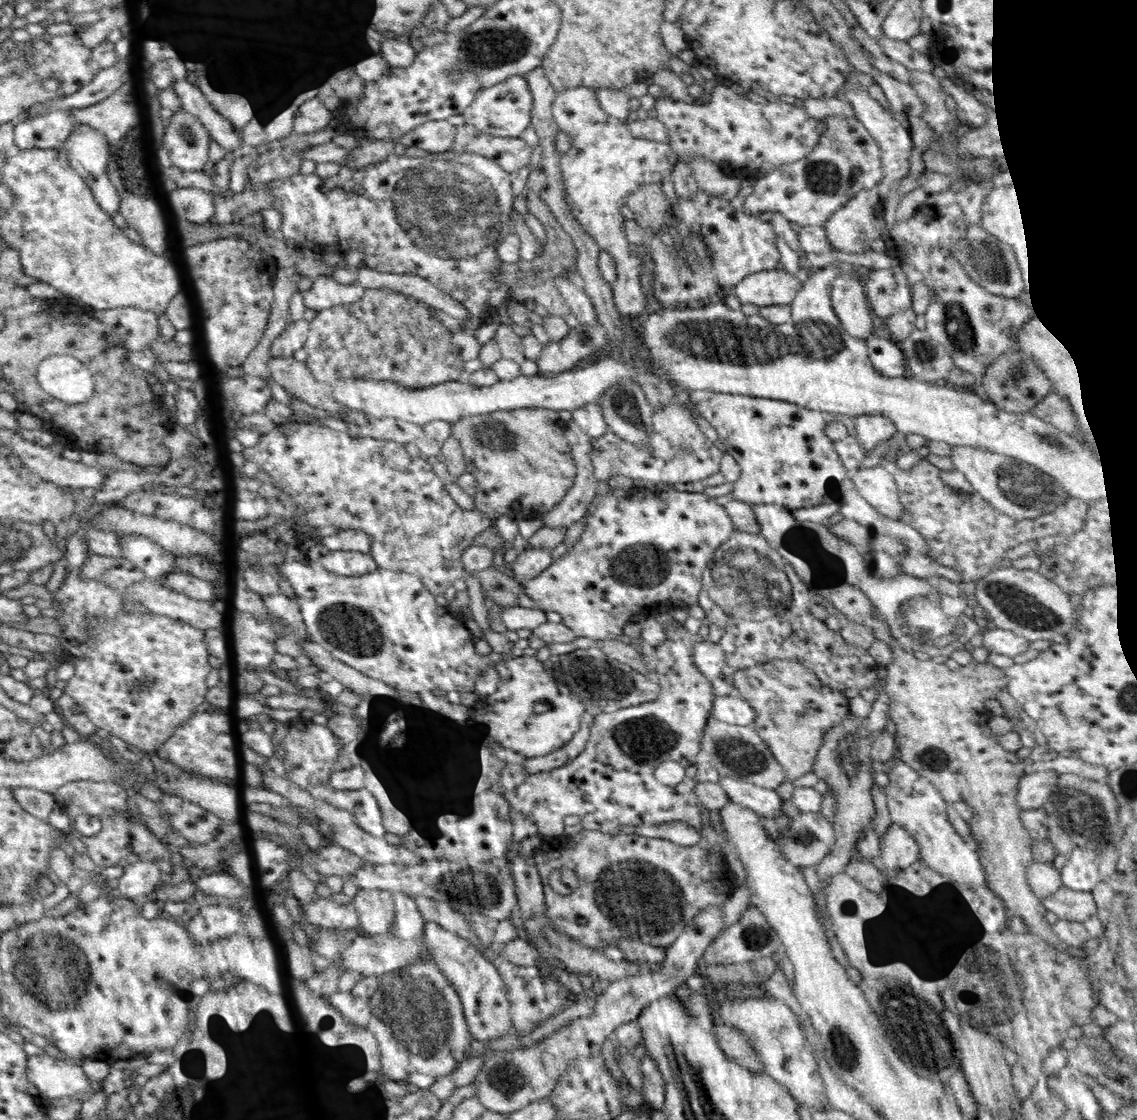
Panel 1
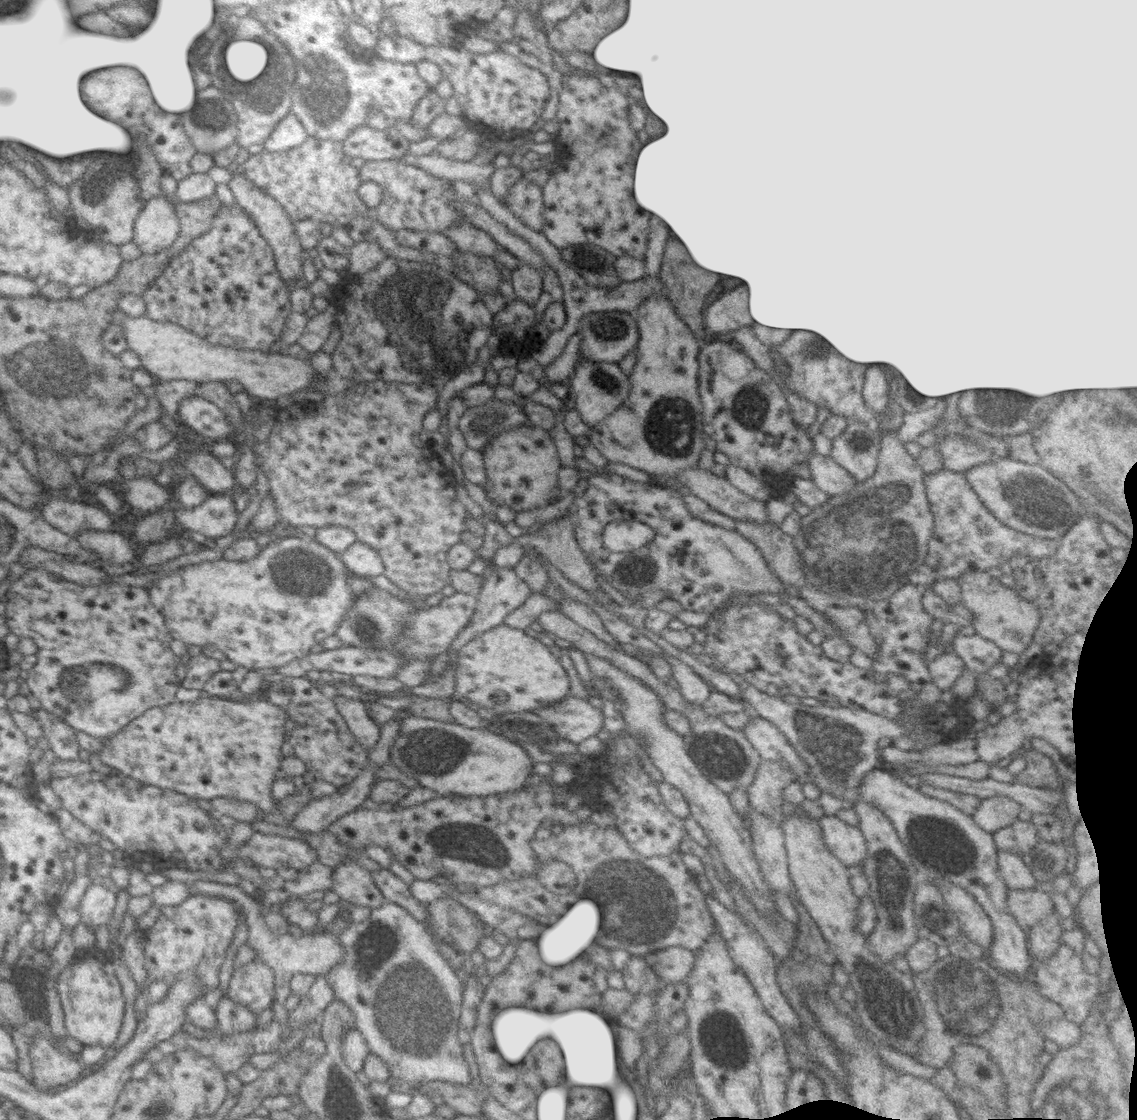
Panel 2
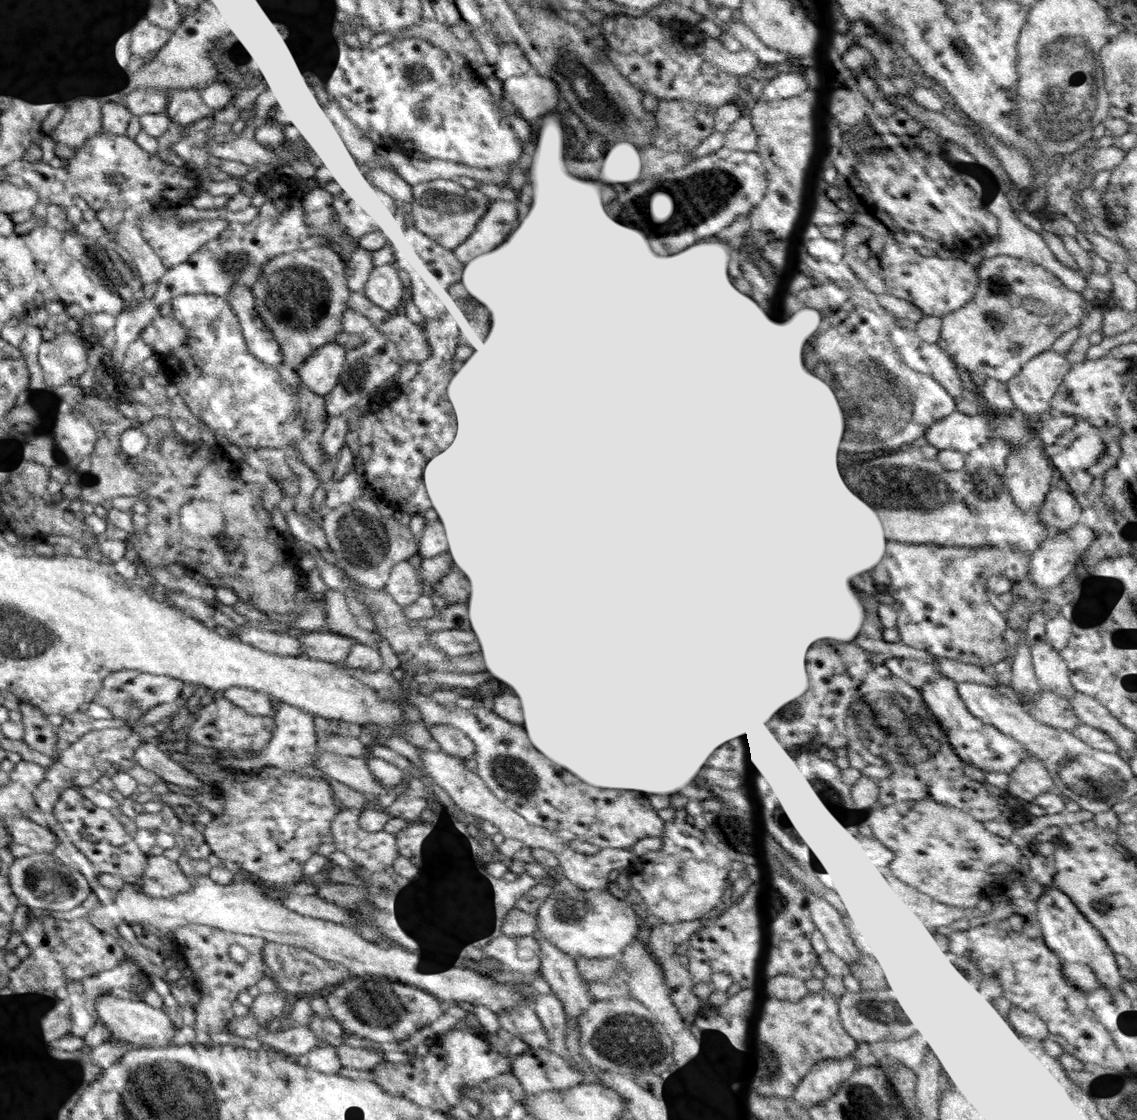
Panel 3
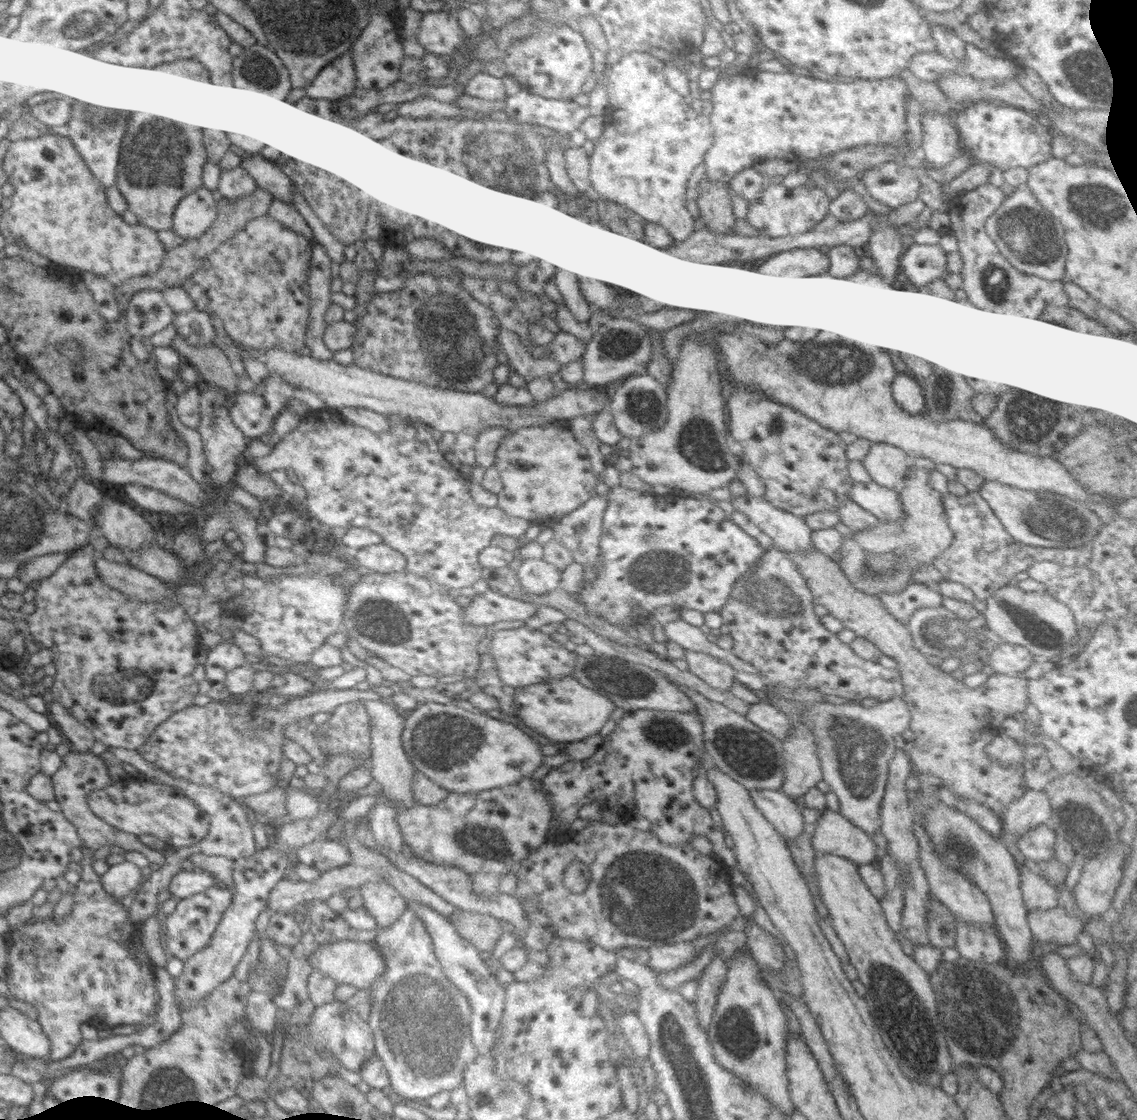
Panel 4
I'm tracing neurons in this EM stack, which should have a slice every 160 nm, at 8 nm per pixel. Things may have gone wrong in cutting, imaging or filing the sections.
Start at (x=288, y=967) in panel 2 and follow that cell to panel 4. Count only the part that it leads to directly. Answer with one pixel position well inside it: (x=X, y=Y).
(x=353, y=964)

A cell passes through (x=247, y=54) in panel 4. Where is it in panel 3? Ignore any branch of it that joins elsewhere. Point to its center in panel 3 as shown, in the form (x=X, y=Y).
(x=385, y=289)

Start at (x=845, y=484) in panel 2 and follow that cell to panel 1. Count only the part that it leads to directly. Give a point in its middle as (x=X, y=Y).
(x=876, y=485)

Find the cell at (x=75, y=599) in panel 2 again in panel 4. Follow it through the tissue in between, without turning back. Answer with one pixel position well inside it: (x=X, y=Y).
(x=124, y=670)

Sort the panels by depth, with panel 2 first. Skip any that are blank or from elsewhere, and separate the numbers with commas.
2, 4, 1, 3

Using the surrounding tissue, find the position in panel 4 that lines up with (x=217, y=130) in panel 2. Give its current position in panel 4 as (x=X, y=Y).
(x=261, y=81)

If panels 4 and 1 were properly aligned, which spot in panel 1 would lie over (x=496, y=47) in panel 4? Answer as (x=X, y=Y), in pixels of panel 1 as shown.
(x=433, y=88)

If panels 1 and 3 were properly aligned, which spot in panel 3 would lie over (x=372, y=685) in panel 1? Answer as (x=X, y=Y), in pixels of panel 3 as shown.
(x=531, y=834)

